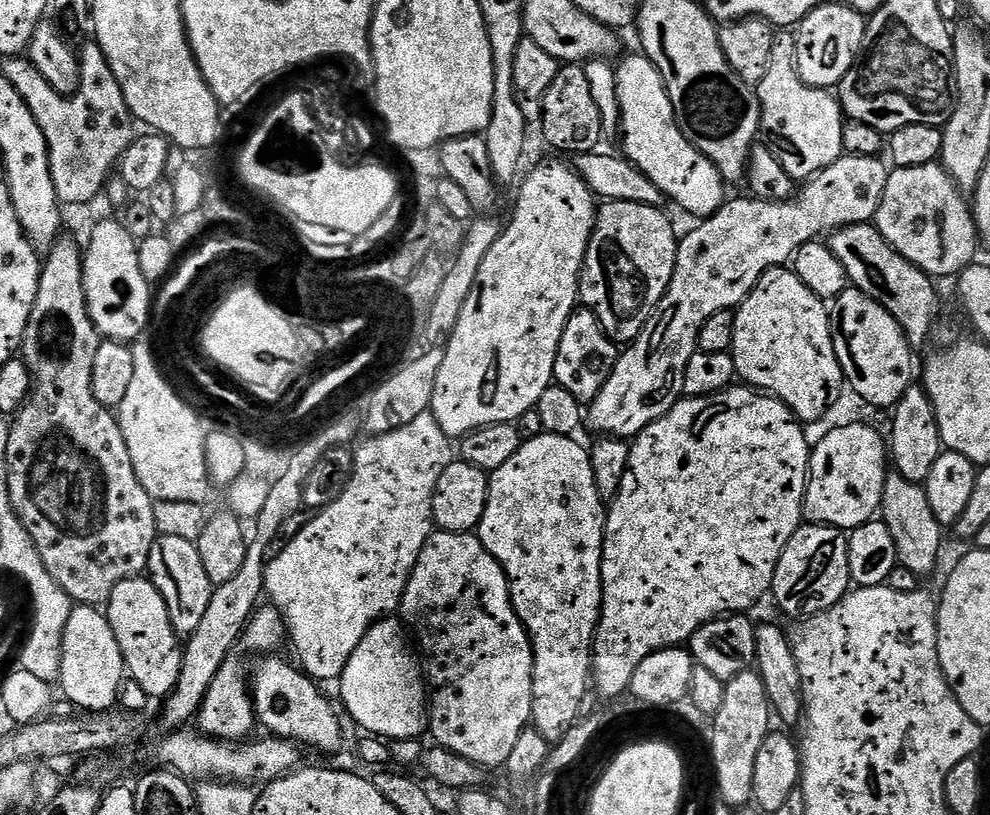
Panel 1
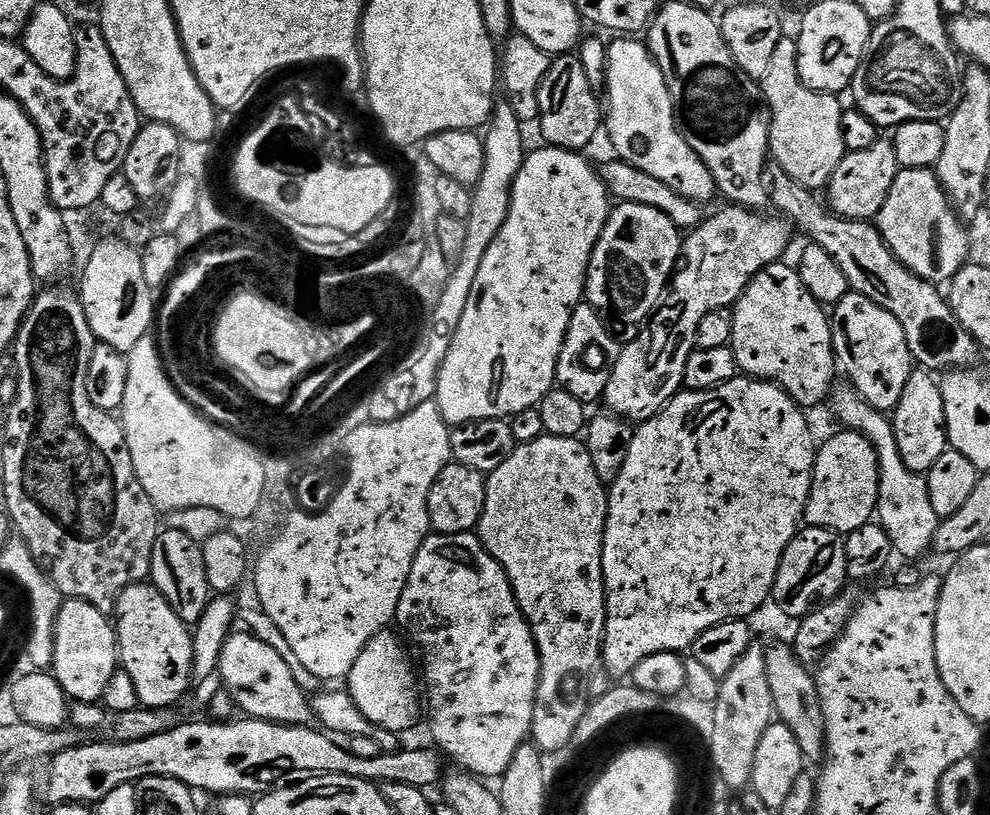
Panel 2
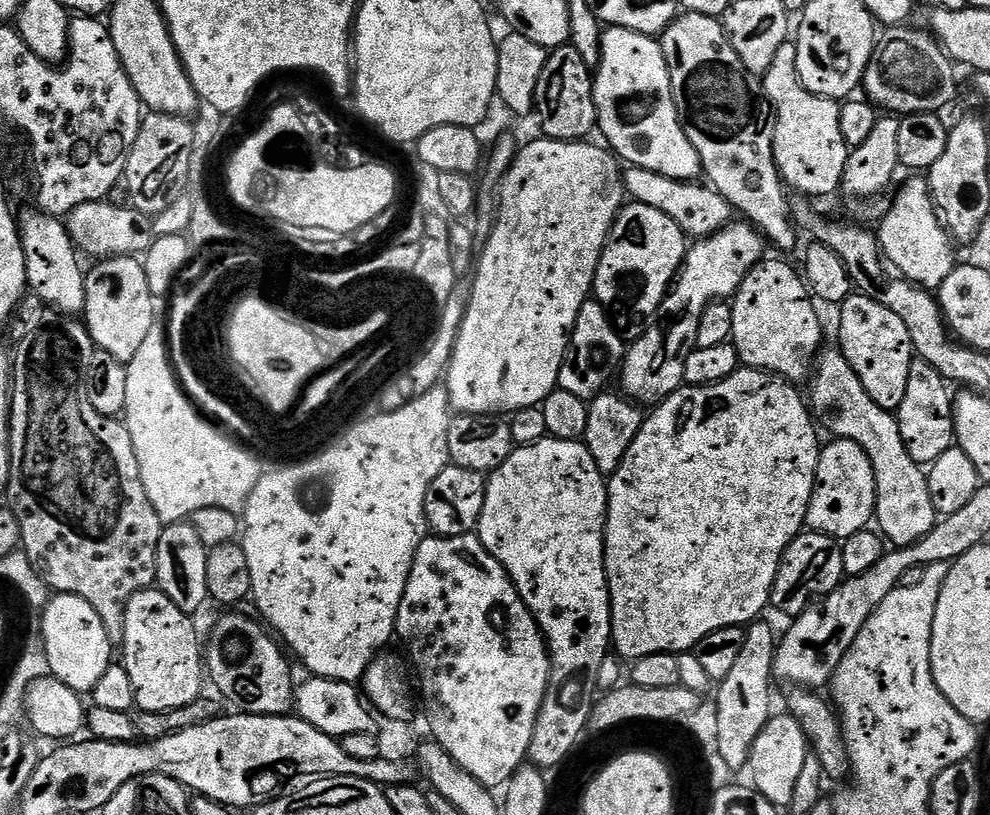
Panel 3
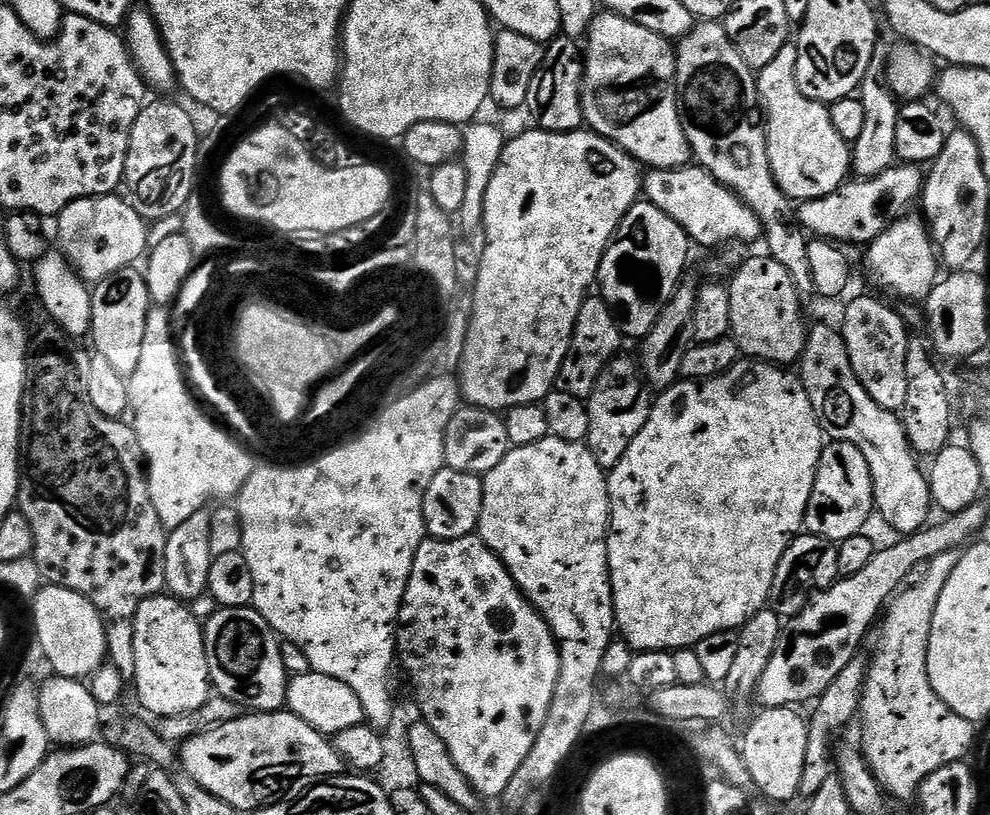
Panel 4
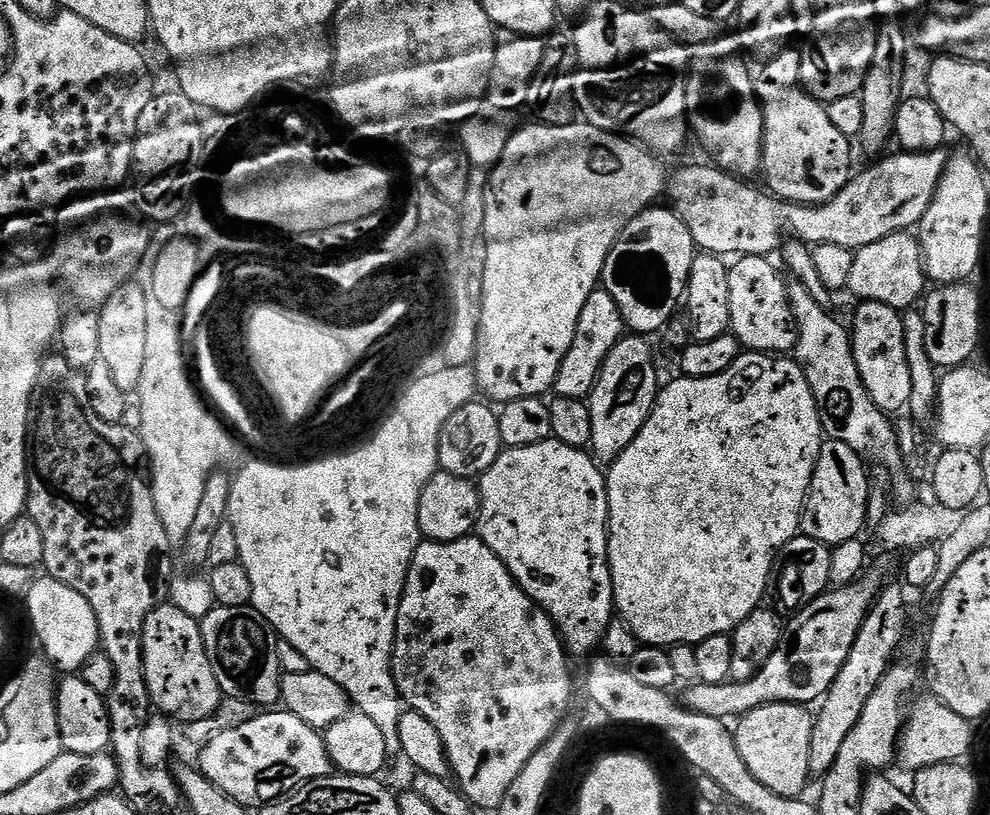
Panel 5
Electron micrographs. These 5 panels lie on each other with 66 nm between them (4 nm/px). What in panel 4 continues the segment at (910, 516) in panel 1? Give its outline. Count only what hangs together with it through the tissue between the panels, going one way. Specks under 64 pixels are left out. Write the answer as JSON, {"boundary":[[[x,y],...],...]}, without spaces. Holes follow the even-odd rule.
{"boundary":[[[813,323],[809,327],[808,341],[798,361],[798,375],[825,437],[829,441],[845,440],[862,450],[862,458],[866,458],[872,475],[875,515],[881,516],[896,534],[921,531],[929,523],[928,515],[934,512],[925,469],[920,469],[921,461],[906,438],[903,419],[878,406],[878,402],[866,394],[862,382],[858,382],[858,374],[854,374],[850,366],[846,342],[837,329],[835,332],[828,324]]]}

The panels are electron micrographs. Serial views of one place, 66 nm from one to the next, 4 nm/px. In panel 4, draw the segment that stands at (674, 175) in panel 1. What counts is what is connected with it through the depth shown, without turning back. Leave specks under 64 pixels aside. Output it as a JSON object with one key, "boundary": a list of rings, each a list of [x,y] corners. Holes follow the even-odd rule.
{"boundary":[[[596,18],[588,28],[584,85],[580,91],[584,123],[641,165],[683,168],[693,159],[676,101],[676,49],[665,36],[619,18]]]}

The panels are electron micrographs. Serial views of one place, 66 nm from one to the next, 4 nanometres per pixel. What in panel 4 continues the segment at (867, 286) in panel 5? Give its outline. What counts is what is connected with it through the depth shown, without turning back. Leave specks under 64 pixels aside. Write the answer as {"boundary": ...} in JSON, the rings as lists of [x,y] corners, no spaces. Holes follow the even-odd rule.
{"boundary":[[[916,214],[895,220],[887,230],[878,234],[876,240],[867,245],[866,252],[868,268],[872,271],[873,278],[882,287],[889,288],[894,295],[908,300],[904,302],[927,301],[942,272],[942,264],[932,242],[932,233],[929,232],[927,223]]]}

